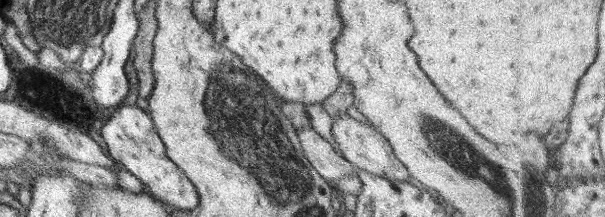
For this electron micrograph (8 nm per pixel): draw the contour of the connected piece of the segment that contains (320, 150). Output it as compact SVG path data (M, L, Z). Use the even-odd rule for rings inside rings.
M302 128L296 130L296 133L306 159L331 184L337 179L342 179L344 176L358 174L356 166L346 158L340 156L334 150L332 144L322 138L314 128Z

